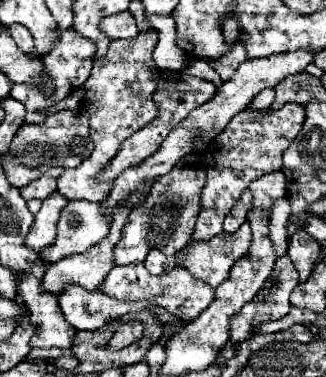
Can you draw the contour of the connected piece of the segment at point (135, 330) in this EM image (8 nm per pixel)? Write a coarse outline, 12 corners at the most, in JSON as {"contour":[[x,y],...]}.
{"contour":[[140,321],[122,323],[108,347],[122,349],[142,337]]}

